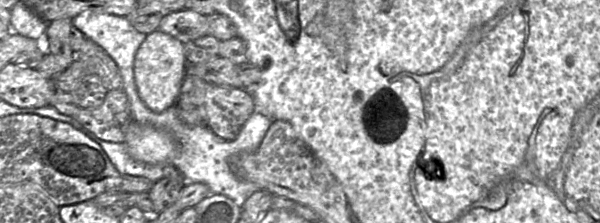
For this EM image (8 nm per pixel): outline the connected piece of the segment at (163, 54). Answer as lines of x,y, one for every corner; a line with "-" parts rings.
160,30
146,36
135,55
134,77
138,94
151,111
162,113
176,105
186,75
187,65
184,44
181,41

